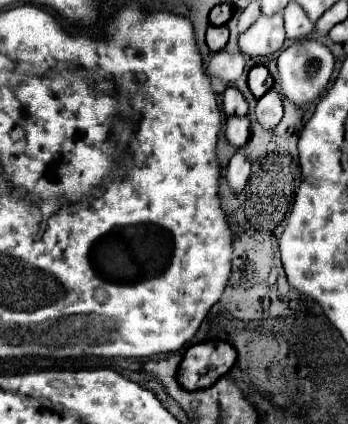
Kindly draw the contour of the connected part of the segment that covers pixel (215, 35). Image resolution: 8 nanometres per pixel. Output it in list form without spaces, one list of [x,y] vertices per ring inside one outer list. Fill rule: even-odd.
[[[210,25],[206,31],[206,43],[208,43],[210,51],[222,51],[224,45],[228,43],[228,27],[226,25],[222,25],[222,27]]]

